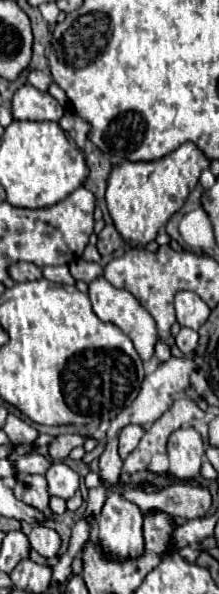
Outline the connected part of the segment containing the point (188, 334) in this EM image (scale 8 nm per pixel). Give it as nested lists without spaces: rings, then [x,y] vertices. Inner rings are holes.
[[[183,327],[183,329],[179,331],[179,335],[175,337],[177,347],[179,347],[185,355],[191,355],[191,353],[193,353],[193,349],[197,347],[197,339],[199,339],[199,333],[193,331],[193,329],[187,329],[187,327]]]

